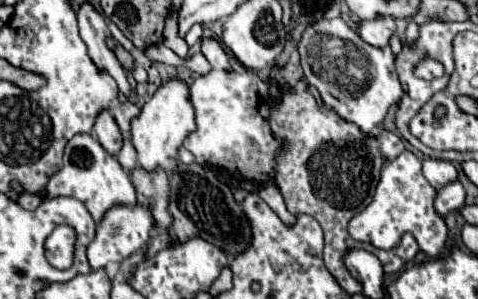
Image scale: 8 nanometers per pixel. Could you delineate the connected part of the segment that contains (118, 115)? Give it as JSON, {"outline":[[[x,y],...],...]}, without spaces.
{"outline":[[[121,103],[117,107],[111,107],[111,115],[115,117],[123,137],[129,135],[129,125],[131,125],[131,119],[135,119],[135,115],[139,115],[139,109],[133,105],[133,103]]]}

